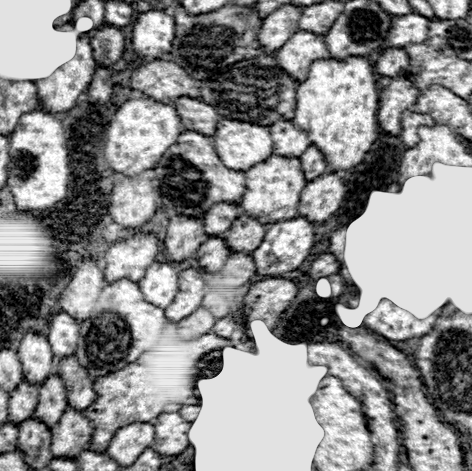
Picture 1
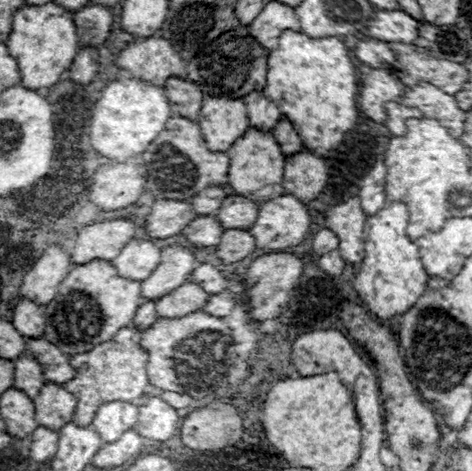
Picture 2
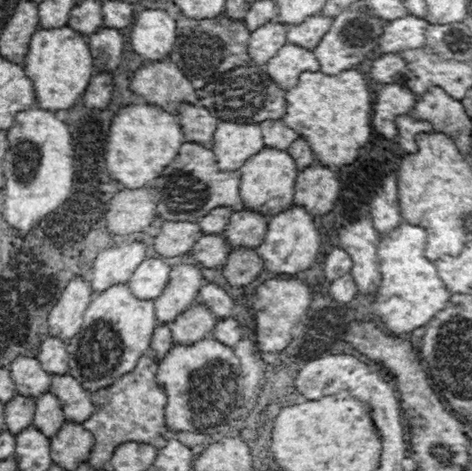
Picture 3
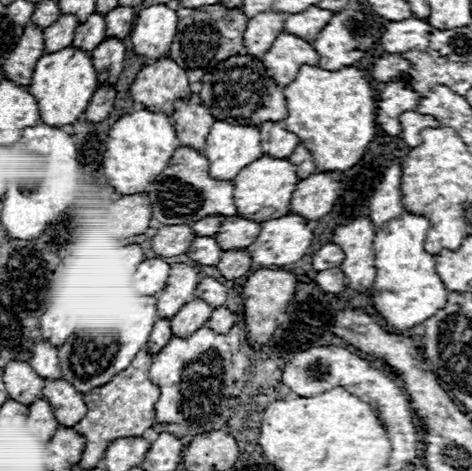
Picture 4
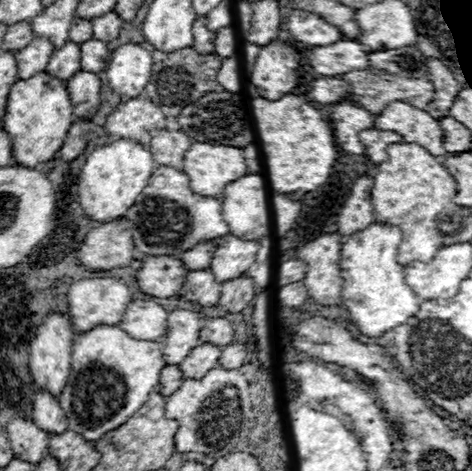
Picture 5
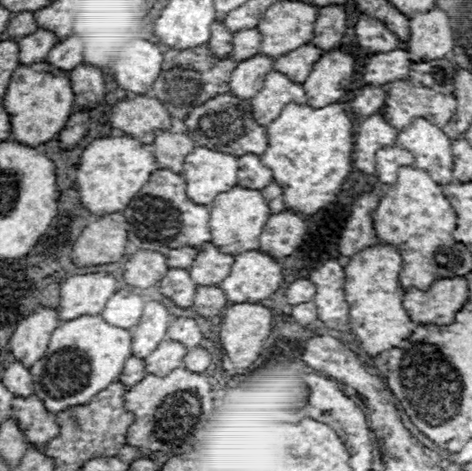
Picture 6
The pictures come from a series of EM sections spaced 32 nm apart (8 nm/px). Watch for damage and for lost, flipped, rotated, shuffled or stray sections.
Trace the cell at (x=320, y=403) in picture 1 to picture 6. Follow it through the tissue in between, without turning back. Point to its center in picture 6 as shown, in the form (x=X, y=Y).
(x=306, y=465)

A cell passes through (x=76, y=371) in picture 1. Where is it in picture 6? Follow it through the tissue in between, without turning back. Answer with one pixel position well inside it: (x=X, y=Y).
(x=39, y=427)

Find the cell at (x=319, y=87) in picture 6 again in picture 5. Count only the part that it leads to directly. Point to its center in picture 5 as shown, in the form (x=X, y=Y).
(x=273, y=78)

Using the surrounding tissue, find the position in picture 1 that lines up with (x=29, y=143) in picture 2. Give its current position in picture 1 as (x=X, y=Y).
(x=46, y=172)

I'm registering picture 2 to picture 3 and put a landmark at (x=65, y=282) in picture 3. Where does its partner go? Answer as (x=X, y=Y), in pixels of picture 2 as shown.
(x=39, y=253)

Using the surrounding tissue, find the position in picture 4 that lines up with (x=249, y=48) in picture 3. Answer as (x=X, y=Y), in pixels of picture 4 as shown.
(x=247, y=32)

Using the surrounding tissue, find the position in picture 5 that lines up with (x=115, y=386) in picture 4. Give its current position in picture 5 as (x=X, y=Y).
(x=130, y=425)

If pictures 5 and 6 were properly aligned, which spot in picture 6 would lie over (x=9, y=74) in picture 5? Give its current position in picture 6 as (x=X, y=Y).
(x=12, y=56)

